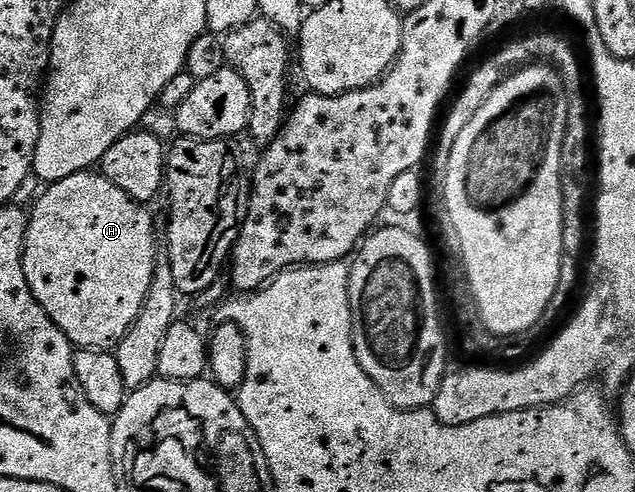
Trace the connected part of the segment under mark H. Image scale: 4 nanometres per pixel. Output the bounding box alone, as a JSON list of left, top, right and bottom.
[24,171,160,349]

